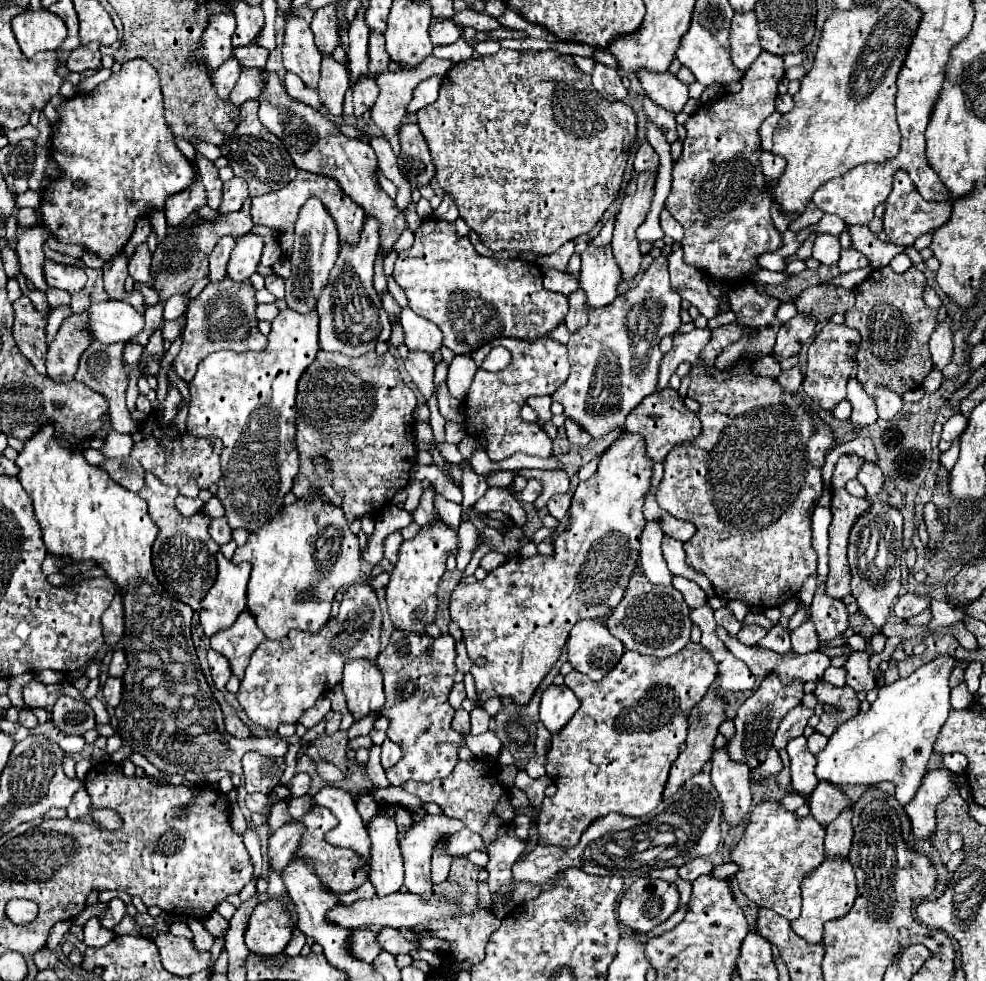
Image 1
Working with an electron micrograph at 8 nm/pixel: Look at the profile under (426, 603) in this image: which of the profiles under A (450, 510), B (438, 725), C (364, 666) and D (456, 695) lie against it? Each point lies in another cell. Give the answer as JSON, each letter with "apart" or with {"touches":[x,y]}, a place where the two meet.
{"A":{"touches":[448,525]},"B":{"touches":[410,631]},"C":"apart","D":"apart"}

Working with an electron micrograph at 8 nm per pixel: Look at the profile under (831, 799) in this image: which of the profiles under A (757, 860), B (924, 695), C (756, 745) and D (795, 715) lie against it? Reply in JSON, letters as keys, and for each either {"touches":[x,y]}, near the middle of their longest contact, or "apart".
{"A":{"touches":[817,820]},"B":{"touches":[828,781]},"C":"apart","D":"apart"}

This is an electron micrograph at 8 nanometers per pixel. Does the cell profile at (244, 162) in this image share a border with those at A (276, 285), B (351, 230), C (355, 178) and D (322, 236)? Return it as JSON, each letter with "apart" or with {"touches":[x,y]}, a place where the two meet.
{"A":"apart","B":{"touches":[278,188]},"C":{"touches":[275,135]},"D":"apart"}

